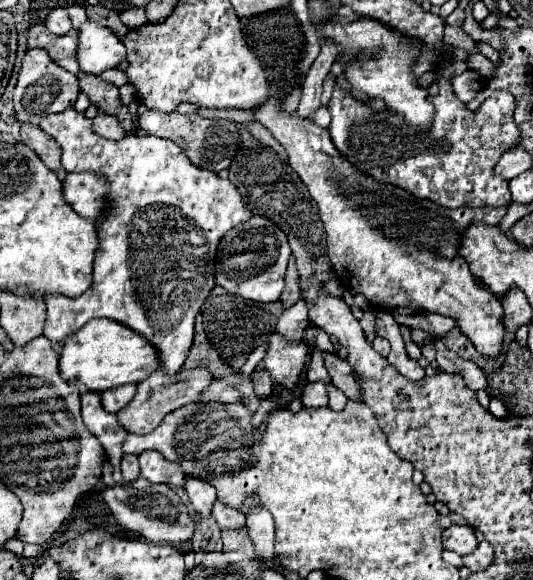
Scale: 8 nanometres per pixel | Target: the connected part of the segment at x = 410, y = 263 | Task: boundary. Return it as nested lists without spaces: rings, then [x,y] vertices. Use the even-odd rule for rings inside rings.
[[[270,96],[270,100],[262,108],[254,110],[254,116],[286,148],[292,170],[300,176],[312,200],[318,204],[320,220],[326,230],[330,264],[334,266],[338,278],[344,282],[348,290],[364,294],[374,310],[392,312],[394,308],[412,308],[412,310],[422,308],[426,312],[452,316],[458,322],[460,330],[472,340],[472,344],[476,346],[480,354],[498,356],[502,338],[504,338],[502,304],[492,292],[488,292],[488,288],[476,286],[466,260],[458,252],[460,252],[462,234],[472,222],[484,222],[484,224],[496,226],[506,214],[508,206],[450,210],[450,208],[442,208],[434,204],[432,200],[416,198],[414,194],[398,186],[382,184],[374,180],[372,176],[362,174],[344,156],[340,156],[340,152],[334,148],[334,142],[330,140],[328,128],[320,128],[312,120],[300,118],[296,114],[284,114],[280,110],[280,100],[276,96]]]

